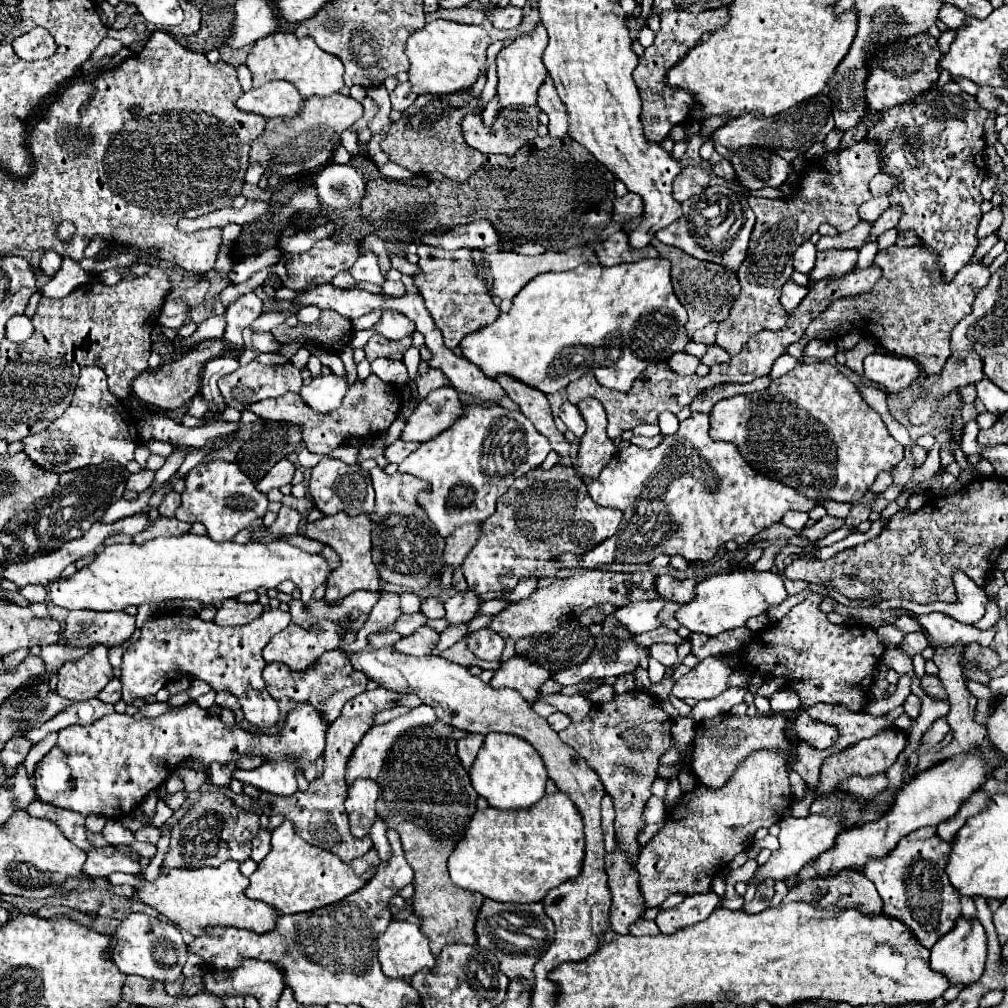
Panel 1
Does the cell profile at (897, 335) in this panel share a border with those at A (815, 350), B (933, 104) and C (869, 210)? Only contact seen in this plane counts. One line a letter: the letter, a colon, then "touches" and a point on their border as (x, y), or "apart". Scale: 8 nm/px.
A: touches (813, 338)
B: touches (939, 265)
C: apart

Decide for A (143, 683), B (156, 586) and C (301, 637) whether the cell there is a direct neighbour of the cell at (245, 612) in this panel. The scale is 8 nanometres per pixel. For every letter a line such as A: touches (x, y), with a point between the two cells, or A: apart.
A: touches (240, 624)
B: touches (225, 599)
C: apart

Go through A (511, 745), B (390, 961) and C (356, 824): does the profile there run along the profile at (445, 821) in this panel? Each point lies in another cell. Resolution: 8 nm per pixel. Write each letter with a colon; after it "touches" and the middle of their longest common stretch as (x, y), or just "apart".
A: touches (472, 784)
B: touches (428, 941)
C: touches (377, 797)

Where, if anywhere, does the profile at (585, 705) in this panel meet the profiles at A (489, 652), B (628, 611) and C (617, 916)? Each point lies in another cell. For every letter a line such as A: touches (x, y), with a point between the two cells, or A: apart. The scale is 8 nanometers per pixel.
A: apart
B: apart
C: touches (584, 716)

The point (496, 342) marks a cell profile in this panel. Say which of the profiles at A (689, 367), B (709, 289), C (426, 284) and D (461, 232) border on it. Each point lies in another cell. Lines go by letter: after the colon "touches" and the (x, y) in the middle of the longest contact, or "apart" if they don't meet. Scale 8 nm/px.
A: touches (673, 354)
B: touches (675, 292)
C: touches (478, 329)
D: apart

